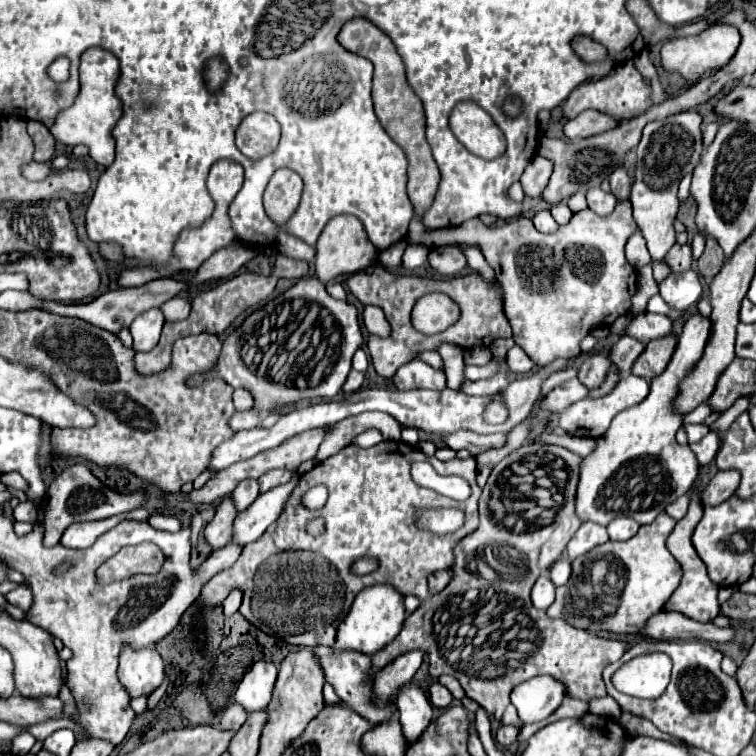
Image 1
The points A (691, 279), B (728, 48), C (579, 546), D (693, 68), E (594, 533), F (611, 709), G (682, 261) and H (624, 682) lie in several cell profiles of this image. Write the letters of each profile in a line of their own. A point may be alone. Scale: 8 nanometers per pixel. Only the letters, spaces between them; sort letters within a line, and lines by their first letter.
A
B D
C E
F
G
H

